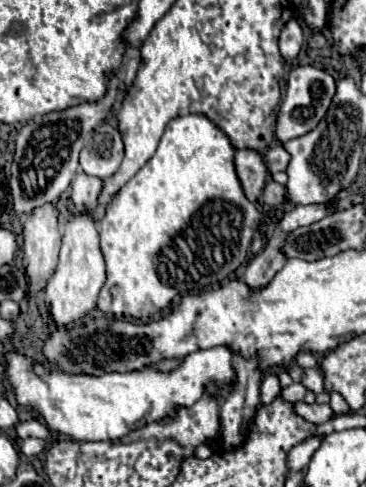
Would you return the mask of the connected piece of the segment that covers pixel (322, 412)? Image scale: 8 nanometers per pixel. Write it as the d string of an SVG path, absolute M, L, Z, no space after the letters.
M303 401L295 403L295 411L309 423L313 425L321 425L321 423L327 423L329 419L335 417L331 405L319 405L319 403L313 403L313 405L307 405Z

